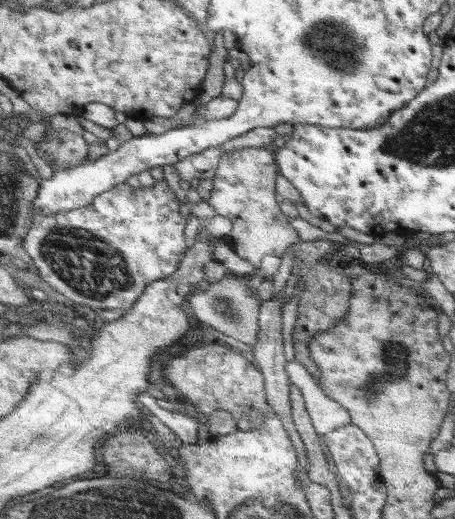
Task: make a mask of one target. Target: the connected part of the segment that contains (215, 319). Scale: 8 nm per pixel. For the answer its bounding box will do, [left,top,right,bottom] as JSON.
[188,274,261,346]

